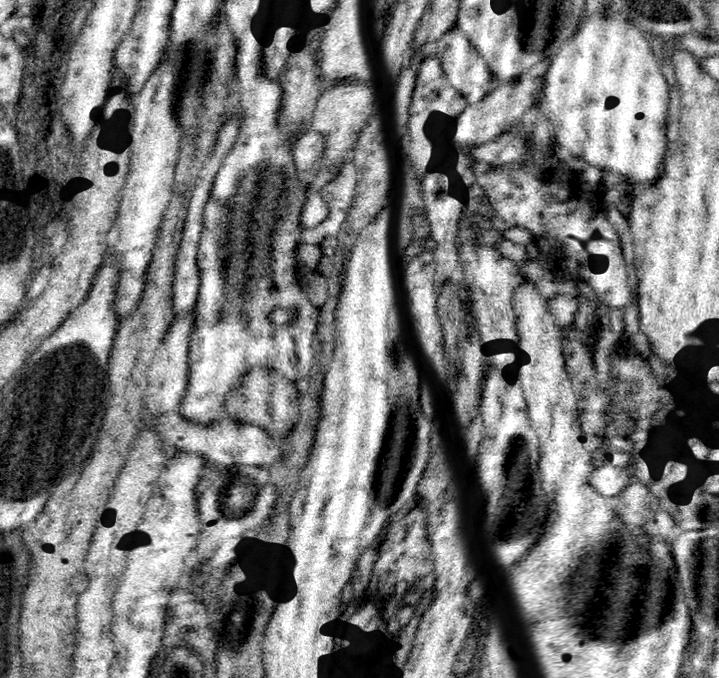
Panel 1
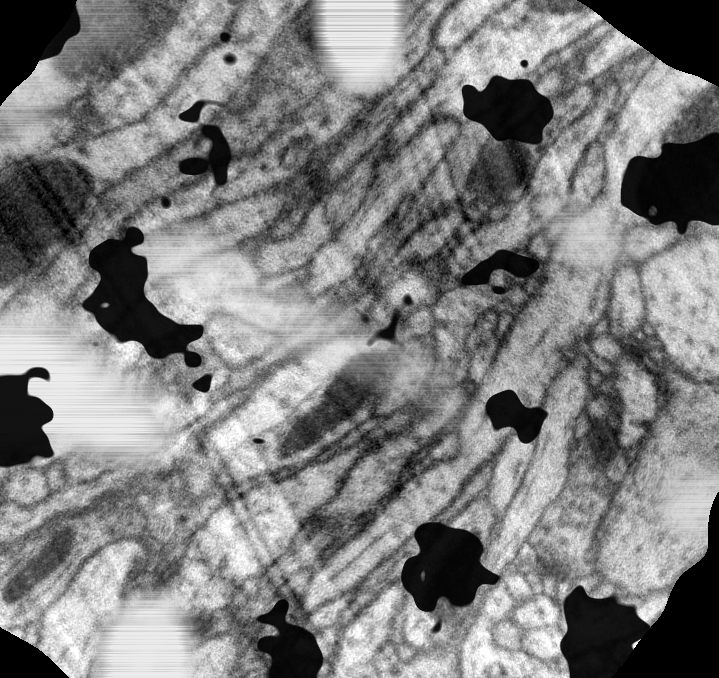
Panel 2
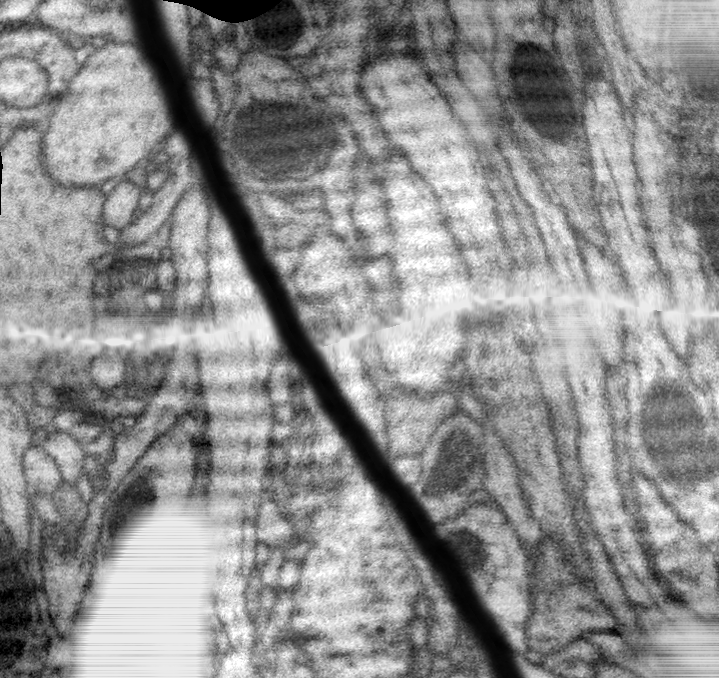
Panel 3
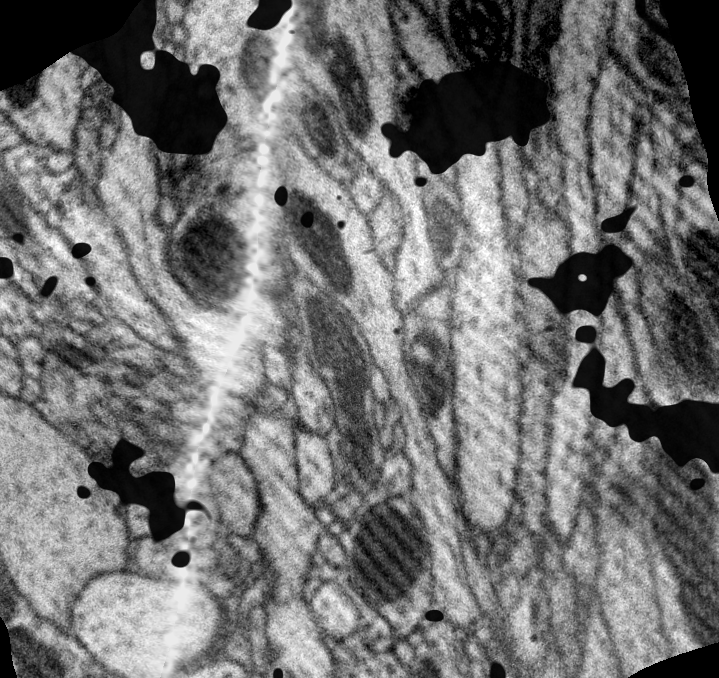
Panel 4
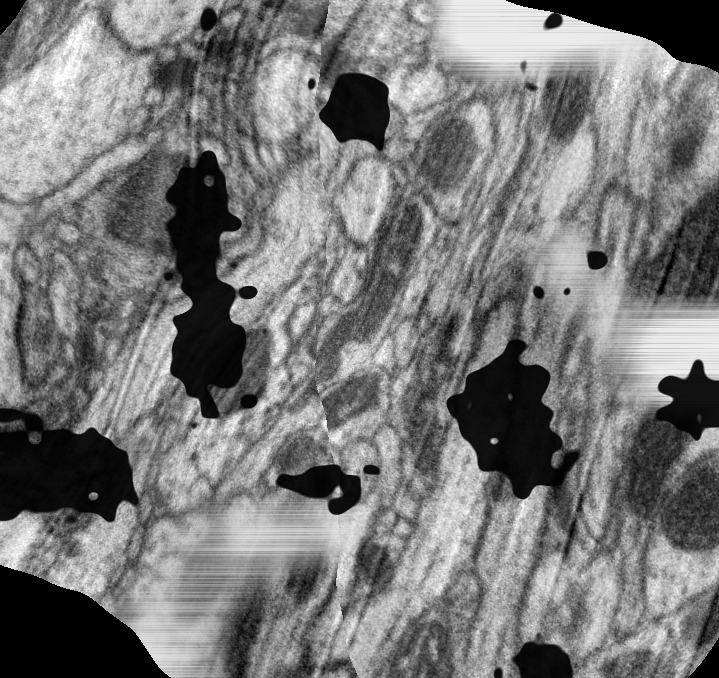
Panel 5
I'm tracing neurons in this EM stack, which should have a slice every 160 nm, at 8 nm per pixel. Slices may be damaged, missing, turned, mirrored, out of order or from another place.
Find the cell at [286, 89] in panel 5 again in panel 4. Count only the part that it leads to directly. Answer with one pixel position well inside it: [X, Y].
[233, 486]

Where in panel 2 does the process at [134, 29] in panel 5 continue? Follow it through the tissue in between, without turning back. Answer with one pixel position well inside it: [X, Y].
[701, 302]

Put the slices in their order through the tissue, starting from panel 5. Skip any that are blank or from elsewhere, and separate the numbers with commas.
5, 4, 3, 2, 1

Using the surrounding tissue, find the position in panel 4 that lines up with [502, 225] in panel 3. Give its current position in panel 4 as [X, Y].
[503, 382]

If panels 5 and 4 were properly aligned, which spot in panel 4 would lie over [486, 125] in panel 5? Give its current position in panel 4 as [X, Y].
[416, 593]

